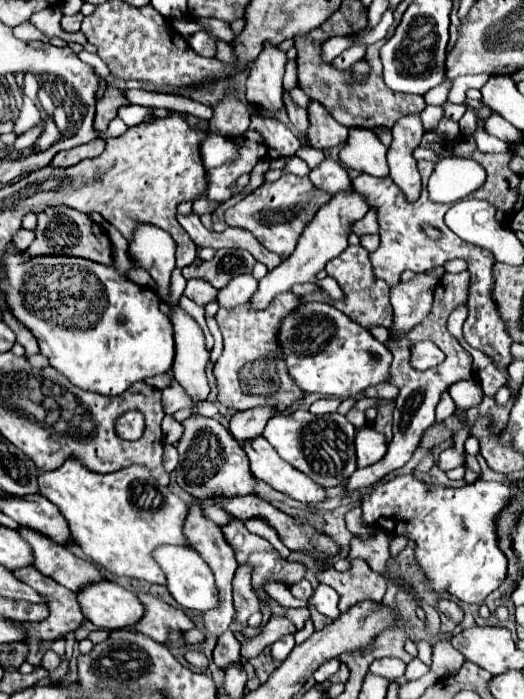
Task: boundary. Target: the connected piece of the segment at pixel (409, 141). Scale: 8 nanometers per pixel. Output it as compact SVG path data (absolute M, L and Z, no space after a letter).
M408 116L400 118L396 126L392 128L394 140L388 150L388 166L390 166L390 178L396 186L400 186L402 194L408 202L416 202L416 198L422 192L422 180L416 166L416 158L412 156L414 148L418 148L424 128L420 122L420 116Z

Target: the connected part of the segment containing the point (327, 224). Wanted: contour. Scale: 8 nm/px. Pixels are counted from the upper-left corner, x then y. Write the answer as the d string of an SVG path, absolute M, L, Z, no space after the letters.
M348 190L348 192L336 192L324 206L320 206L320 210L316 212L316 216L312 218L312 222L304 228L298 246L294 250L292 256L288 256L278 268L274 268L272 272L268 272L260 284L256 294L250 298L252 306L268 306L268 302L272 302L272 298L280 292L288 292L294 284L300 282L316 282L316 274L326 266L328 260L336 258L342 254L342 250L346 248L348 242L348 234L352 232L352 224L360 218L364 218L364 214L368 212L368 202L362 198L362 194L358 194L356 190Z

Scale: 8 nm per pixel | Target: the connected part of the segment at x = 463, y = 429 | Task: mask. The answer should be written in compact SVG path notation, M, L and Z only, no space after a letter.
M456 410L454 416L460 422L460 428L454 434L454 446L446 448L438 456L438 468L442 472L448 472L452 468L458 468L464 464L464 440L468 438L468 420L466 420L466 410Z

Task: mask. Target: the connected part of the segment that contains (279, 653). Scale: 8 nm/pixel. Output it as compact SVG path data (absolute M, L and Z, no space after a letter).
M288 634L288 636L284 636L284 638L280 638L280 640L274 642L274 646L272 646L272 656L274 656L276 660L284 662L284 660L288 658L288 654L292 652L292 648L294 648L294 636Z

